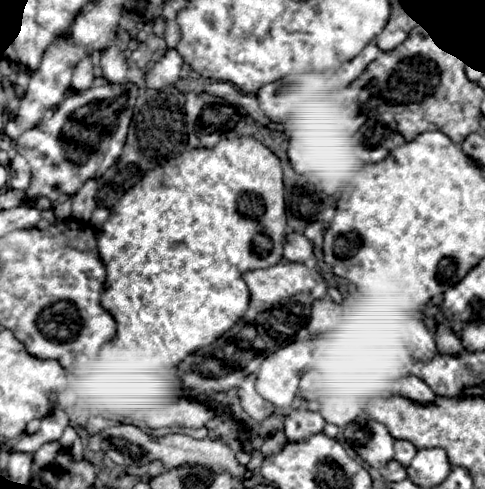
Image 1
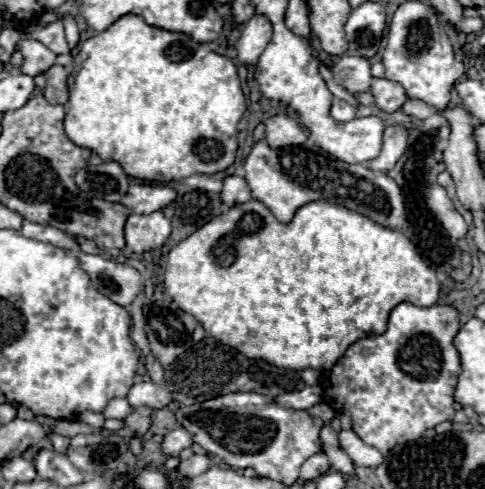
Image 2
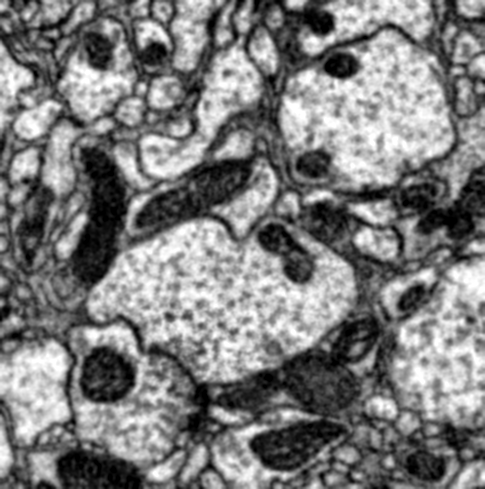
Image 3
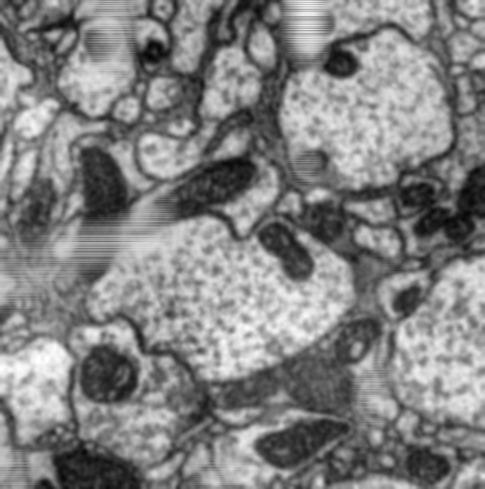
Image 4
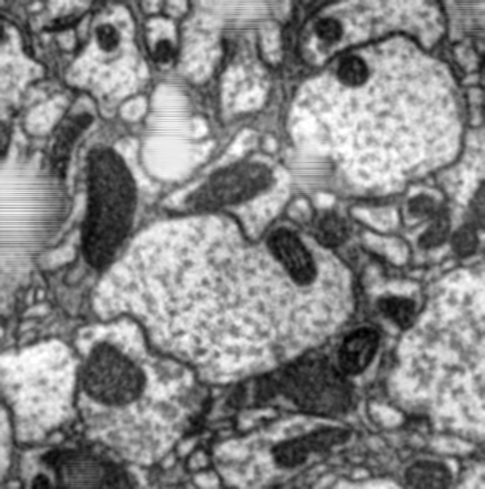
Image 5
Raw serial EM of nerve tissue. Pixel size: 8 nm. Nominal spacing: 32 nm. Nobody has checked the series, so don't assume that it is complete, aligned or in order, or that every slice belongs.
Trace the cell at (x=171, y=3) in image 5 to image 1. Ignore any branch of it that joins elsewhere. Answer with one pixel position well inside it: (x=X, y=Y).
(x=404, y=449)

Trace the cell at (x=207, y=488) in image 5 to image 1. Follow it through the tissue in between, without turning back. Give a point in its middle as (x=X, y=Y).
(x=21, y=177)

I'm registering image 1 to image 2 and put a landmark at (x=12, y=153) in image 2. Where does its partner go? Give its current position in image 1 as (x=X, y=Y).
(x=445, y=75)

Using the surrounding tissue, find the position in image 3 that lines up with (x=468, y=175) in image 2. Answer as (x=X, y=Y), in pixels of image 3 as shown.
(x=54, y=194)

